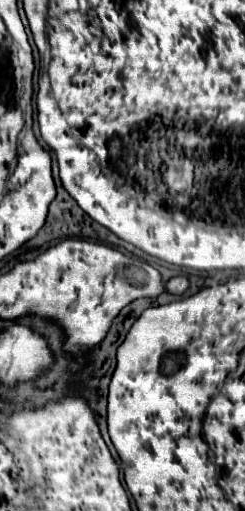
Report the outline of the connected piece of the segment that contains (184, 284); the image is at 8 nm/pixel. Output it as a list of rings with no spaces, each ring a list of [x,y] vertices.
[[[175,276],[167,282],[167,292],[175,294],[175,296],[181,296],[187,288],[189,288],[189,280],[183,278],[183,276]]]

